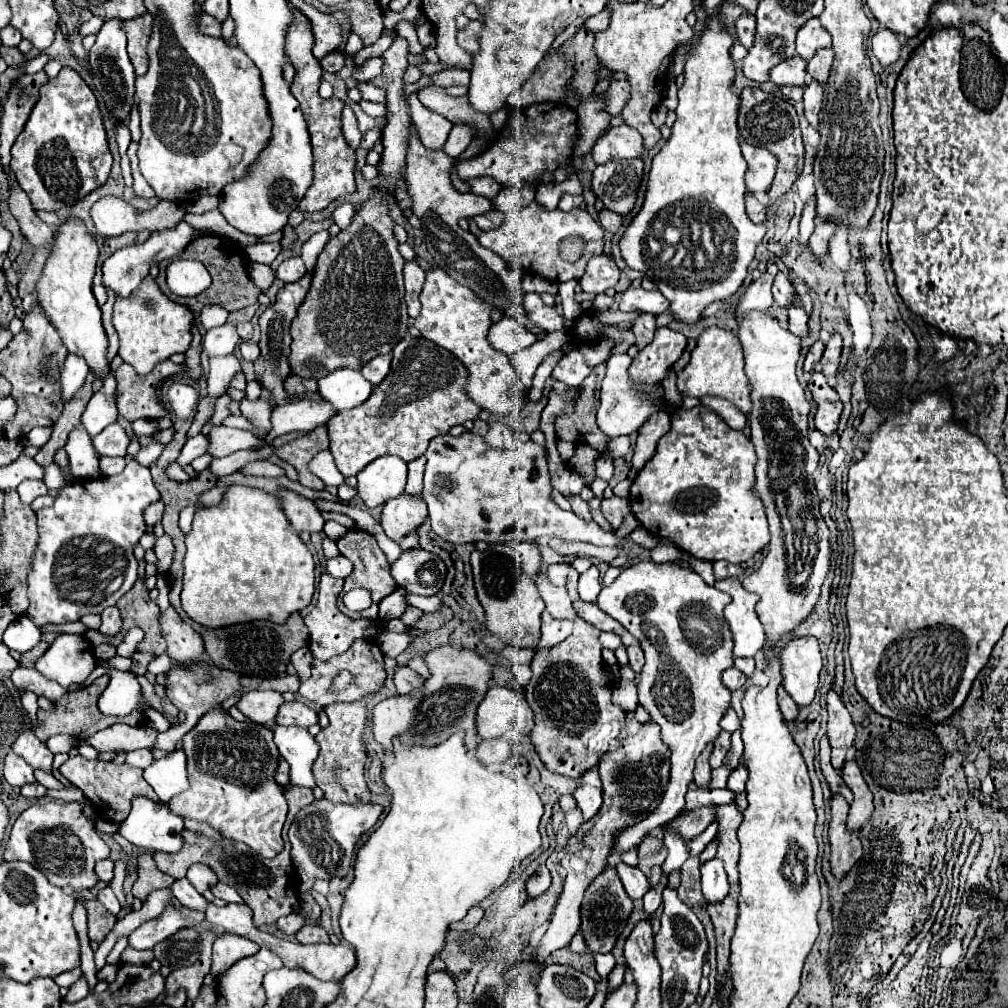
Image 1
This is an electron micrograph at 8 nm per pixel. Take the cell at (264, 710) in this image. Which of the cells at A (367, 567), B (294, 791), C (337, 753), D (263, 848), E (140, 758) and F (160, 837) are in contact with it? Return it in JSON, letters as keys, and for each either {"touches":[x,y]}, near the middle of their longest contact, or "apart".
{"A":"apart","B":"apart","C":"apart","D":{"touches":[256,722]},"E":"apart","F":"apart"}

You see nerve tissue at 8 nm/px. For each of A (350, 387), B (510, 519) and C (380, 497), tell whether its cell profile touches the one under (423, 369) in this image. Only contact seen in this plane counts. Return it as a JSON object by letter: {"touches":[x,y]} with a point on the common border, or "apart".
{"A":{"touches":[358,405]},"B":{"touches":[432,438]},"C":{"touches":[379,457]}}

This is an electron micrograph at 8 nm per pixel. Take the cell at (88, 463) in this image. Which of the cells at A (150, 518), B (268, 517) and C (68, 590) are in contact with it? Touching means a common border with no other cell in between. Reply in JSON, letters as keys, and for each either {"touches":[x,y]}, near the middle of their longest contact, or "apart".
{"A":"apart","B":"apart","C":{"touches":[86,478]}}

